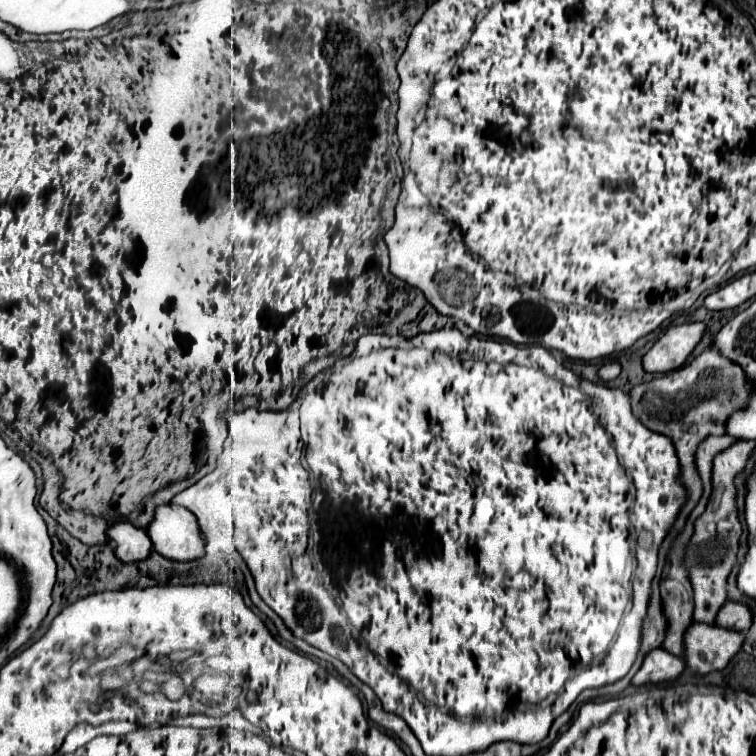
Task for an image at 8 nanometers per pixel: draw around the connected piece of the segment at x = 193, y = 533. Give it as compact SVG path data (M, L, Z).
M177 504L157 508L155 520L147 526L153 550L169 560L197 560L205 554L207 538L191 510Z

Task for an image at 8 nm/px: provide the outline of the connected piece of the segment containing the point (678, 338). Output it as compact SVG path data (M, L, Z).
M705 322L671 326L643 356L643 368L647 372L669 372L681 368L695 350L695 346L701 342L705 332Z

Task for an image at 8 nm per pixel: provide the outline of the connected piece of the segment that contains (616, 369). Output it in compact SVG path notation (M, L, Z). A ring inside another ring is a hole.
M617 360L607 362L607 364L599 370L599 376L601 376L603 380L615 380L619 374L621 374L621 364L619 364Z

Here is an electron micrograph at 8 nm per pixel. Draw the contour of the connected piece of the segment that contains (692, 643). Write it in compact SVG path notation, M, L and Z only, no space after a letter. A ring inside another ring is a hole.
M693 624L685 634L685 662L693 674L709 674L723 670L733 656L739 654L745 636L715 624Z

